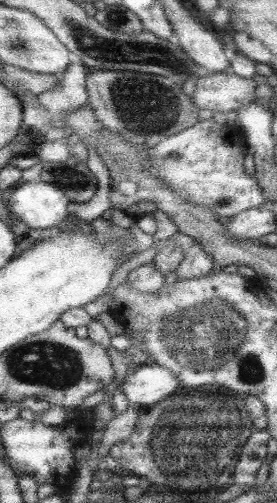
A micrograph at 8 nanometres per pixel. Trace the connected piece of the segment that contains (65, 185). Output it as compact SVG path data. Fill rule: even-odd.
M75 133L65 140L70 159L55 163L42 162L38 179L59 188L70 202L84 203L92 197L96 189L95 179L86 168L87 148Z

